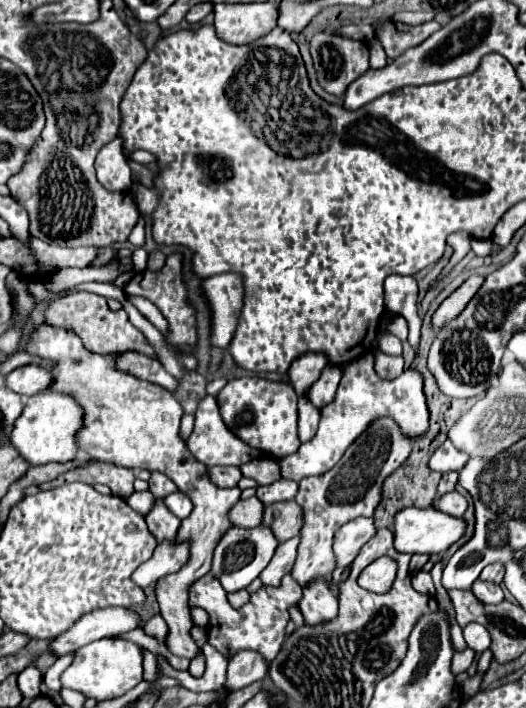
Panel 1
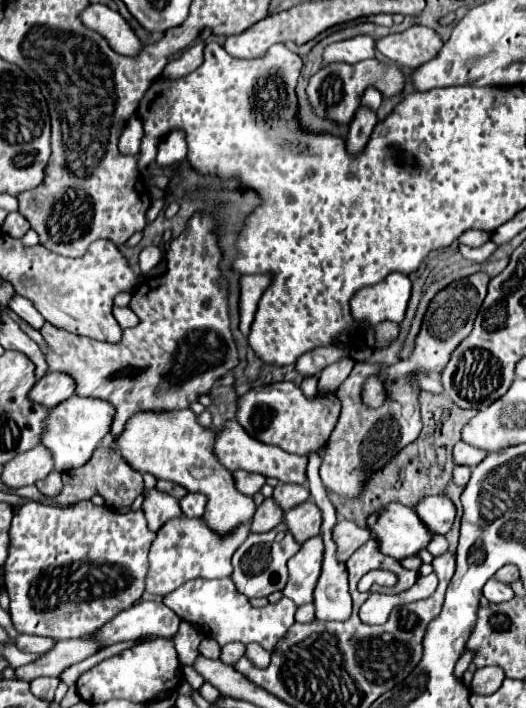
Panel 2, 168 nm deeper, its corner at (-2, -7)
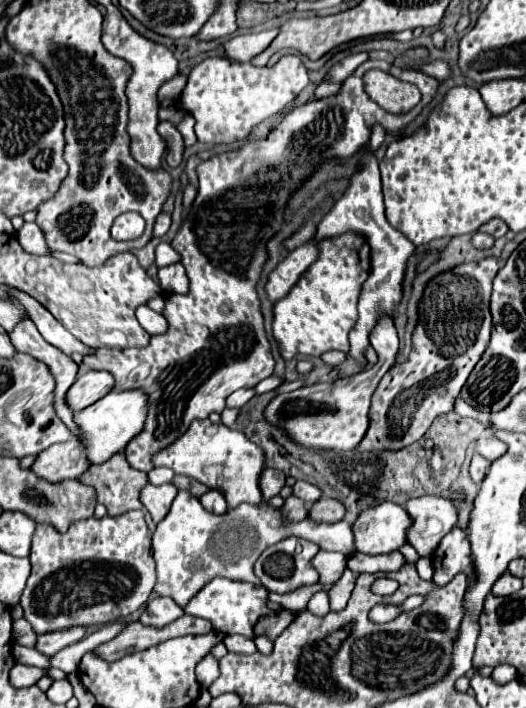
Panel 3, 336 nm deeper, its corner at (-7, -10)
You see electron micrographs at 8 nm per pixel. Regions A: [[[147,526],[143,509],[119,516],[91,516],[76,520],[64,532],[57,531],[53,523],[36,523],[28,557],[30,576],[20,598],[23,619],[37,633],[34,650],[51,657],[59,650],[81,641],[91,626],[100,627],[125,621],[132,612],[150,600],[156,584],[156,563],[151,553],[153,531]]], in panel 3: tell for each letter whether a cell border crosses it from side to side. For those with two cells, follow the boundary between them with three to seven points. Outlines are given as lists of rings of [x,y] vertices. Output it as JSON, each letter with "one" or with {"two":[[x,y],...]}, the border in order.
{"A":{"two":[[87,631],[83,626],[74,626],[37,635]]}}

